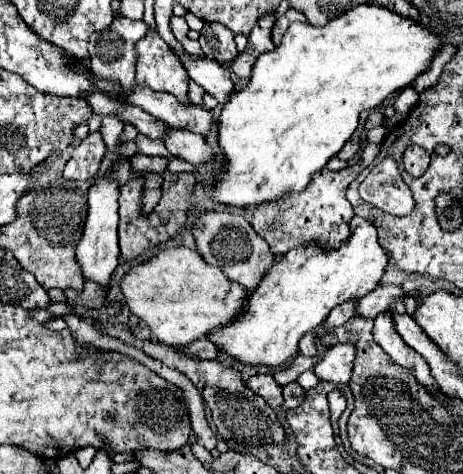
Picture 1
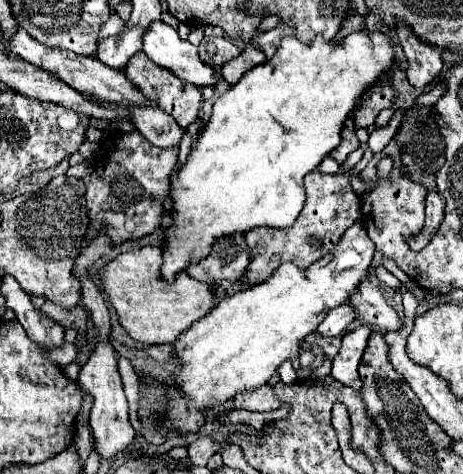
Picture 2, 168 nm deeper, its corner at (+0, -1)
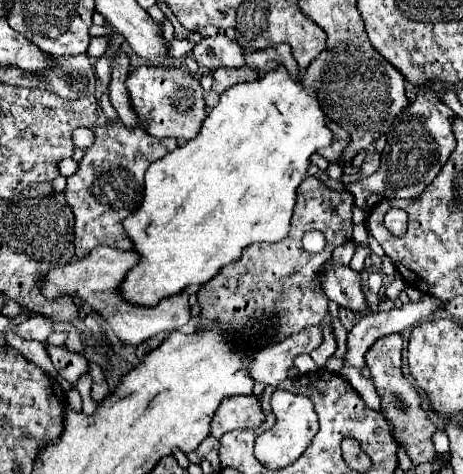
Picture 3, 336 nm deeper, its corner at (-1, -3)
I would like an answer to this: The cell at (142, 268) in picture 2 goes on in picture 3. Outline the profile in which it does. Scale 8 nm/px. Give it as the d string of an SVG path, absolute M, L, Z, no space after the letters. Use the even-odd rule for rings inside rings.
M101 246L101 248L95 248L93 252L89 252L89 256L85 256L83 260L71 262L61 268L53 268L53 272L45 278L43 292L47 298L71 294L79 300L85 300L93 310L97 310L111 324L111 328L119 340L123 340L125 344L139 346L141 342L157 336L159 332L179 330L181 326L185 326L191 320L191 304L189 304L187 292L181 292L177 296L167 296L167 298L159 300L159 304L155 304L155 306L131 304L121 296L121 292L119 292L121 282L125 280L129 268L137 266L139 262L141 262L141 256L133 250L123 252L117 248Z

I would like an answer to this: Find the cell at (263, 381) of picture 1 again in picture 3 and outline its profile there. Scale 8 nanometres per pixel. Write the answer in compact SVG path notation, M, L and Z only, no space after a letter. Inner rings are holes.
M255 394L251 396L231 396L221 402L217 416L211 424L211 436L217 440L237 428L257 428L265 420L265 412Z

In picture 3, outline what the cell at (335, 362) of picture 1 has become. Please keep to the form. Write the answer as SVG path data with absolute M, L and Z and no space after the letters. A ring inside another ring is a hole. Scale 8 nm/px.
M423 296L421 302L409 302L409 304L403 304L401 308L393 308L389 312L377 312L377 314L369 314L369 316L363 316L355 326L353 330L349 332L347 336L347 352L343 356L343 368L339 370L339 376L345 378L359 394L361 398L369 404L369 408L373 410L379 410L379 396L377 396L377 390L373 386L373 382L369 378L363 378L361 370L365 368L365 352L371 348L371 344L381 338L381 336L387 336L387 334L395 334L395 332L403 332L407 330L409 326L429 318L429 314L433 310L437 310L441 306L441 300L437 300L435 296Z

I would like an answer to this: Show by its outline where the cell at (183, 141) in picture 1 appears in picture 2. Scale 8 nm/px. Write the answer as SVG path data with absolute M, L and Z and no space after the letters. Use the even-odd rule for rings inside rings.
M130 106L128 112L132 114L132 124L136 130L154 146L168 148L178 146L180 138L184 136L184 128L180 128L170 114L156 106Z

